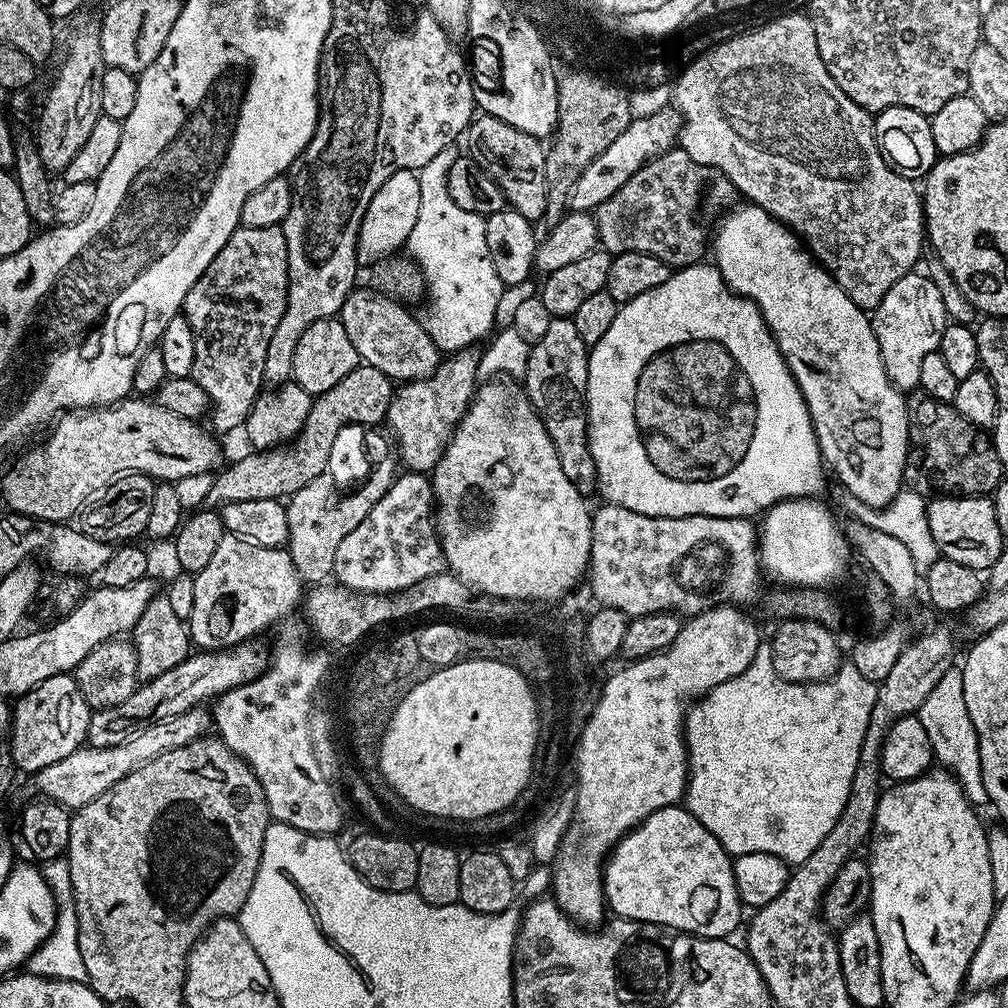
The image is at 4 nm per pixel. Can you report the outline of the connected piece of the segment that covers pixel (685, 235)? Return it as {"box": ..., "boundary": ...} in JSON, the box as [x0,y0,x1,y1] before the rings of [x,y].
{"box":[594,146,737,269],"boundary":[[[673,146],[662,155],[647,160],[629,180],[622,182],[622,186],[614,190],[614,194],[610,194],[610,198],[606,198],[606,202],[594,209],[596,238],[599,247],[609,254],[650,254],[673,269],[686,268],[689,264],[697,263],[703,257],[700,256],[703,252],[705,255],[706,245],[710,240],[710,229],[717,223],[721,213],[731,209],[737,200],[736,187],[726,174],[692,161],[681,147]]]}

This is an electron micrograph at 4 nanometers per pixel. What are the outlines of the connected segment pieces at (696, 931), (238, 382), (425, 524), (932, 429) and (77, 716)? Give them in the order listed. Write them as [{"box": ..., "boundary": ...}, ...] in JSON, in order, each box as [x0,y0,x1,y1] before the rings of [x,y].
[{"box":[604,806,740,938],"boundary":[[[673,806],[654,810],[631,832],[627,832],[612,849],[604,865],[604,899],[617,917],[625,920],[640,920],[664,930],[675,930],[690,936],[728,938],[740,924],[740,895],[734,882],[733,857],[727,850],[688,812],[687,807]]]},{"box":[182,224,287,433],"boundary":[[[278,224],[236,228],[234,234],[230,234],[226,246],[218,250],[214,262],[206,266],[202,278],[198,278],[198,282],[190,286],[184,299],[182,315],[190,322],[190,330],[194,330],[194,366],[191,377],[198,382],[198,386],[202,386],[208,396],[210,417],[212,416],[210,428],[213,433],[232,432],[235,428],[237,431],[248,419],[265,383],[266,346],[270,346],[270,338],[286,310],[287,297],[286,234]]]},{"box":[335,472,445,594],"boundary":[[[423,472],[397,475],[376,506],[338,545],[335,579],[345,588],[365,594],[404,592],[410,586],[445,571],[440,533],[436,530],[432,481]]]},{"box":[904,392,1002,498],"boundary":[[[925,392],[907,393],[906,403],[908,457],[904,463],[904,484],[925,498],[933,494],[983,496],[991,493],[1002,479],[1000,459],[991,435],[971,424],[952,404],[938,402],[938,398],[930,398]]]},{"box":[12,674,93,774],"boundary":[[[72,674],[55,676],[54,678],[46,678],[46,682],[42,682],[38,687],[30,689],[15,701],[14,711],[12,714],[12,762],[17,769],[20,768],[29,774],[35,774],[43,770],[46,766],[50,766],[50,762],[59,762],[61,758],[66,758],[66,754],[74,754],[76,748],[81,747],[88,739],[88,723],[92,717],[93,709],[88,707],[86,698],[82,698],[82,690],[76,684],[76,677]]]}]

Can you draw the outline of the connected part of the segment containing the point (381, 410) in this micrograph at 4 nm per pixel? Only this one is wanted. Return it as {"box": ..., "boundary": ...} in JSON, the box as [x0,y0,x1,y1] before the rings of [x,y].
{"box":[204,363,394,510],"boundary":[[[361,363],[354,370],[350,370],[350,374],[346,374],[346,378],[338,382],[338,386],[330,386],[330,390],[313,399],[312,409],[302,430],[287,446],[252,450],[249,451],[249,456],[234,461],[229,468],[221,467],[215,473],[210,494],[206,494],[204,504],[209,509],[216,510],[230,502],[244,502],[254,498],[274,500],[292,496],[294,492],[301,490],[308,482],[328,470],[330,448],[344,426],[383,425],[393,395],[394,381],[382,374],[382,370]]]}

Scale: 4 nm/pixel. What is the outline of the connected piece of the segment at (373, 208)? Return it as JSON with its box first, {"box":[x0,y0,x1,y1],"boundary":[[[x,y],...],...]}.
{"box":[356,169,422,265],"boundary":[[[413,169],[398,170],[378,186],[378,194],[370,198],[370,206],[366,206],[366,214],[362,218],[362,226],[358,230],[356,254],[361,265],[375,265],[405,247],[410,238],[410,230],[414,230],[414,222],[418,222],[418,205],[422,199],[419,175]]]}

